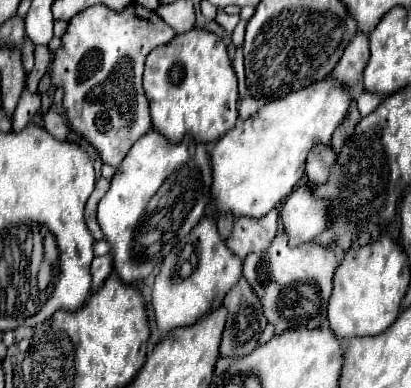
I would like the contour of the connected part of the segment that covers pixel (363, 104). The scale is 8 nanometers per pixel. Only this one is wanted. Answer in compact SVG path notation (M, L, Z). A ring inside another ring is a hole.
M362 91L360 97L358 97L358 109L360 109L360 115L362 115L362 117L370 115L380 103L382 103L382 97L380 97L380 95L374 95L374 93L368 93L368 91Z

